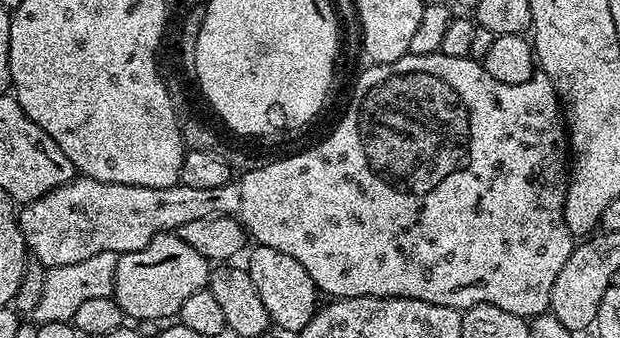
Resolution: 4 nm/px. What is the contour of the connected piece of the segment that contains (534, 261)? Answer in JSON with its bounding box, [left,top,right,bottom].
[17,53,575,317]

